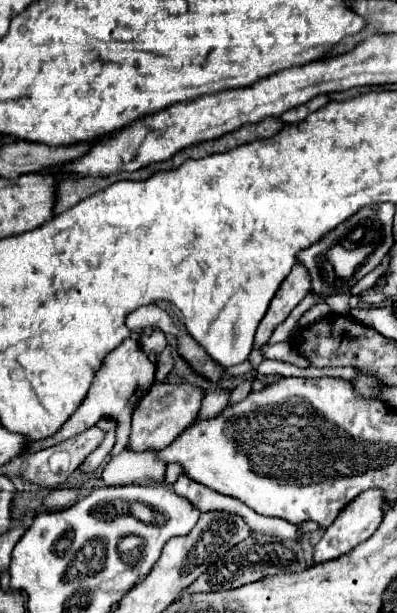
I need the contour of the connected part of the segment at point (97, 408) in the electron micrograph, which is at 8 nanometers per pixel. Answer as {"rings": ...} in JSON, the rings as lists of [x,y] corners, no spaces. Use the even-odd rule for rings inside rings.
{"rings":[[[126,338],[118,348],[114,348],[112,352],[106,354],[102,368],[96,372],[94,382],[86,394],[86,400],[82,400],[82,404],[78,406],[78,410],[70,416],[70,420],[66,420],[66,424],[60,428],[58,434],[54,434],[52,438],[48,438],[48,446],[54,446],[74,434],[82,434],[88,428],[92,428],[100,418],[112,418],[118,422],[116,431],[116,443],[111,451],[112,456],[118,455],[127,445],[130,436],[130,416],[134,406],[138,404],[138,400],[150,390],[150,386],[154,384],[154,372],[156,372],[156,364],[152,364],[146,356],[146,352],[138,346],[136,340]]]}

